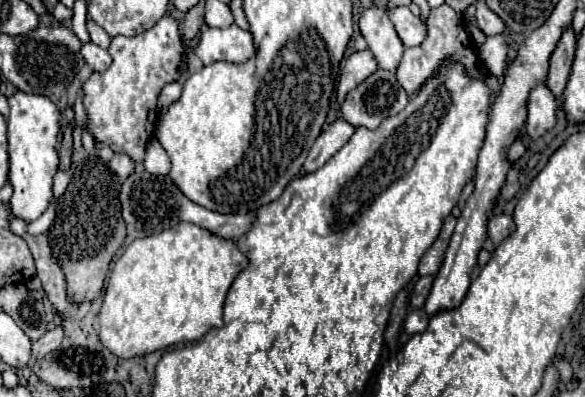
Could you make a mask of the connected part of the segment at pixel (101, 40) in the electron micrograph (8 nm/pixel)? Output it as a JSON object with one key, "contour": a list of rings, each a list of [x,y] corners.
{"contour":[[[86,22],[86,28],[88,28],[88,34],[90,34],[90,40],[102,48],[108,48],[110,46],[110,36],[106,34],[106,30],[102,30],[96,22]]]}

